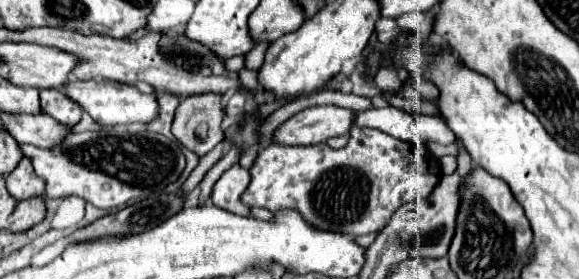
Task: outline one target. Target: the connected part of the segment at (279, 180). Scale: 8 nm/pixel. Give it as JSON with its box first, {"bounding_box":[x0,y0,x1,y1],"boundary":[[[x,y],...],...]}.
{"bounding_box":[242,127,442,237],"boundary":[[[352,127],[352,137],[344,149],[332,149],[326,143],[306,145],[306,147],[290,147],[270,143],[262,149],[250,169],[250,185],[242,195],[242,201],[250,207],[264,207],[272,213],[280,209],[296,209],[308,223],[316,225],[316,229],[328,229],[334,233],[348,233],[348,237],[380,233],[388,223],[390,215],[404,203],[416,199],[420,193],[426,197],[440,181],[442,169],[440,161],[430,155],[426,147],[420,147],[420,153],[414,153],[414,145],[408,141],[394,139],[378,129],[368,127]]]}

